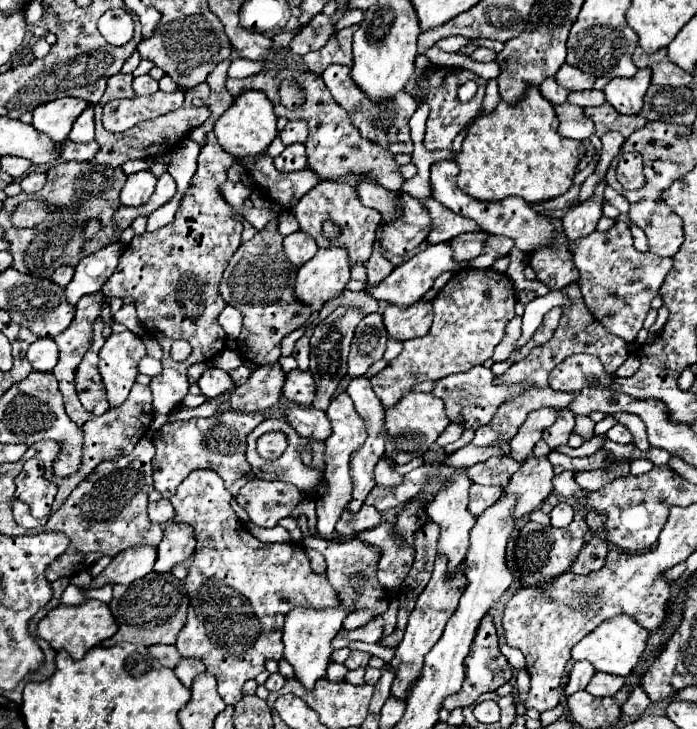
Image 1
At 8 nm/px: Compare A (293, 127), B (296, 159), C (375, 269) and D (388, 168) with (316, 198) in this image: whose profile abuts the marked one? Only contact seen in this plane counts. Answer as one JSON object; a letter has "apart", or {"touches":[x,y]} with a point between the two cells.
{"A":"apart","B":"apart","C":{"touches":[372,251]},"D":{"touches":[330,179]}}

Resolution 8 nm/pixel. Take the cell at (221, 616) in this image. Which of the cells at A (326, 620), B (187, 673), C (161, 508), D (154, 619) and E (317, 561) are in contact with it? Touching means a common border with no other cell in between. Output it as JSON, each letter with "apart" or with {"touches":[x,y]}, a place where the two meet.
{"A":{"touches":[290,611]},"B":{"touches":[196,657]},"C":{"touches":[173,509]},"D":{"touches":[186,613]},"E":{"touches":[310,565]}}

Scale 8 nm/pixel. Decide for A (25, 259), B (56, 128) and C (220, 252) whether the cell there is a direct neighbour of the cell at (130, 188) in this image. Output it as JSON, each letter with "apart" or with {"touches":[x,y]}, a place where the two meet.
{"A":{"touches":[121,190]},"B":"apart","C":"apart"}

